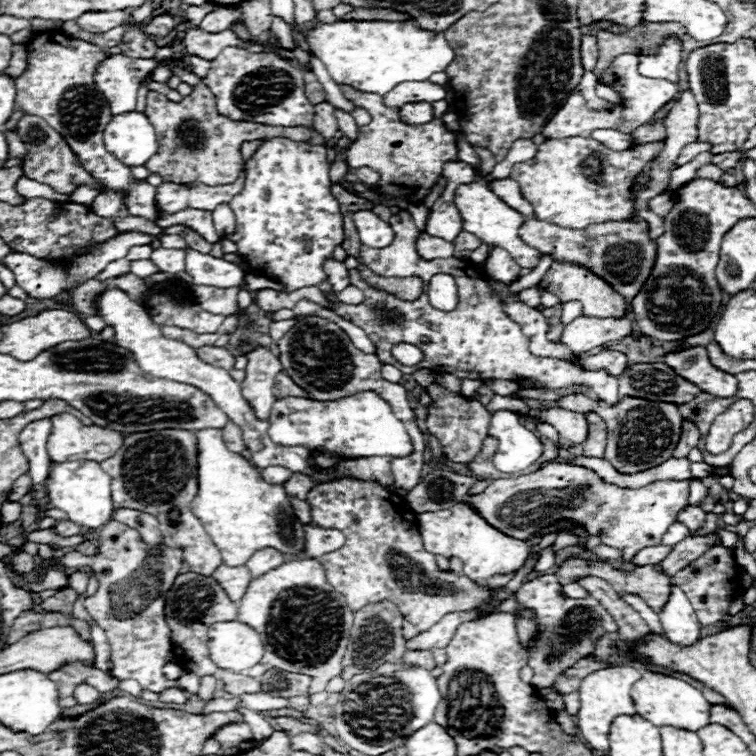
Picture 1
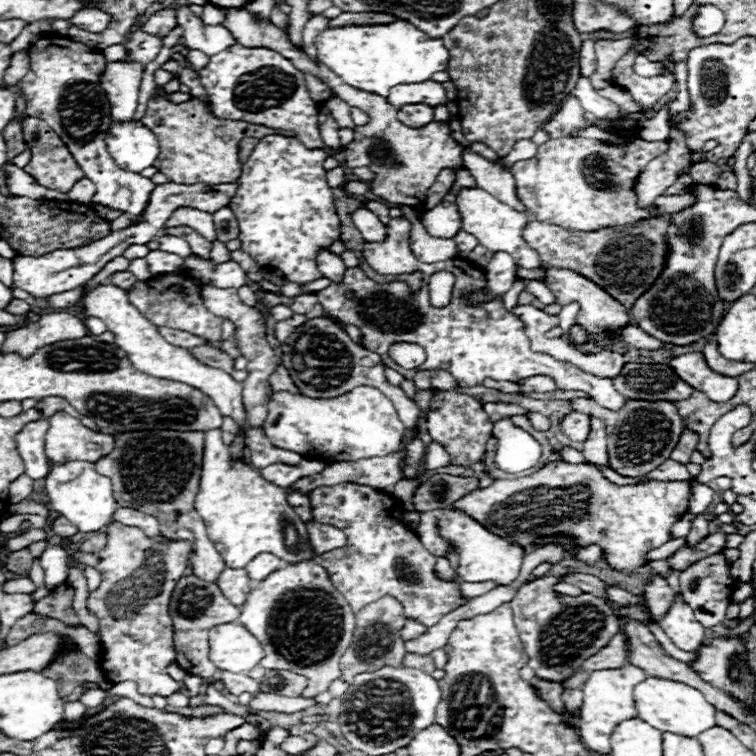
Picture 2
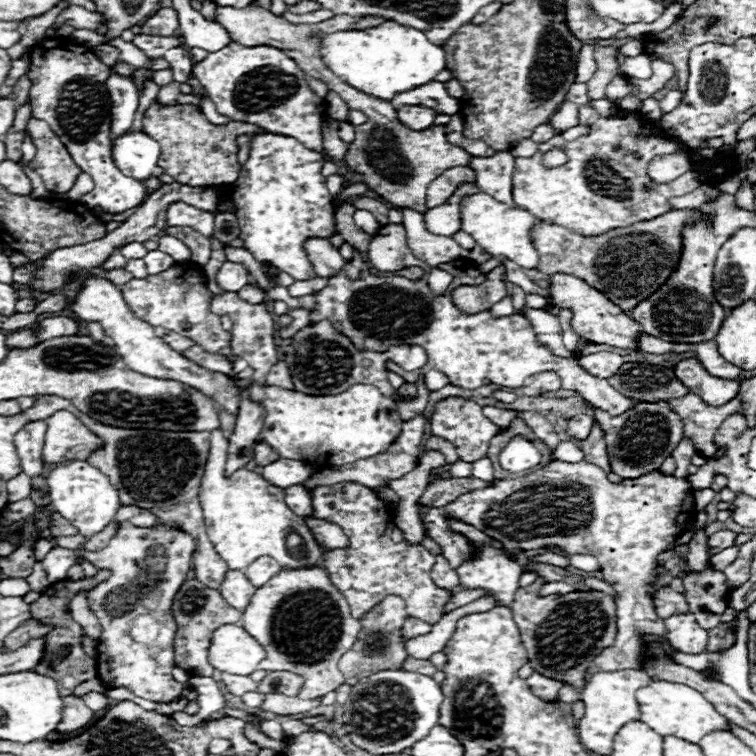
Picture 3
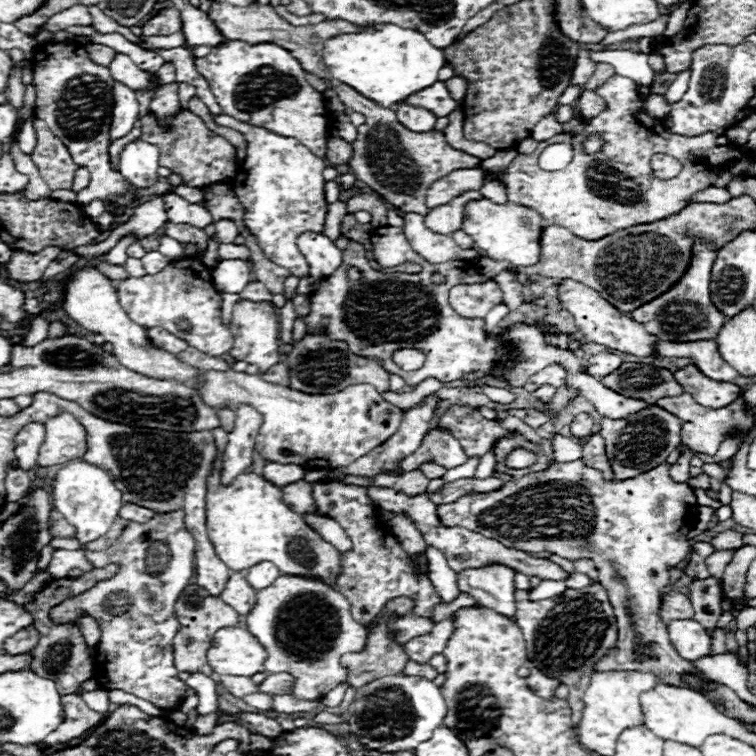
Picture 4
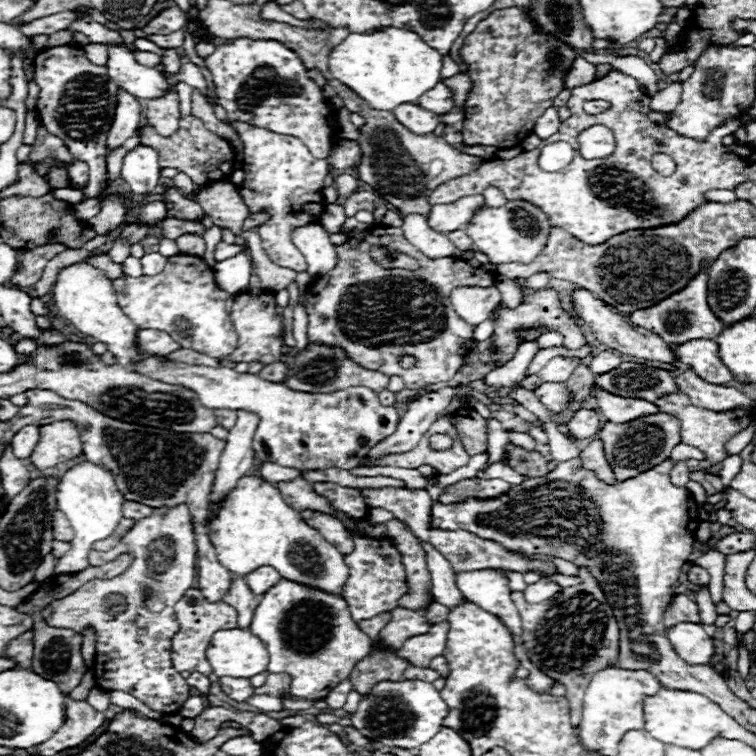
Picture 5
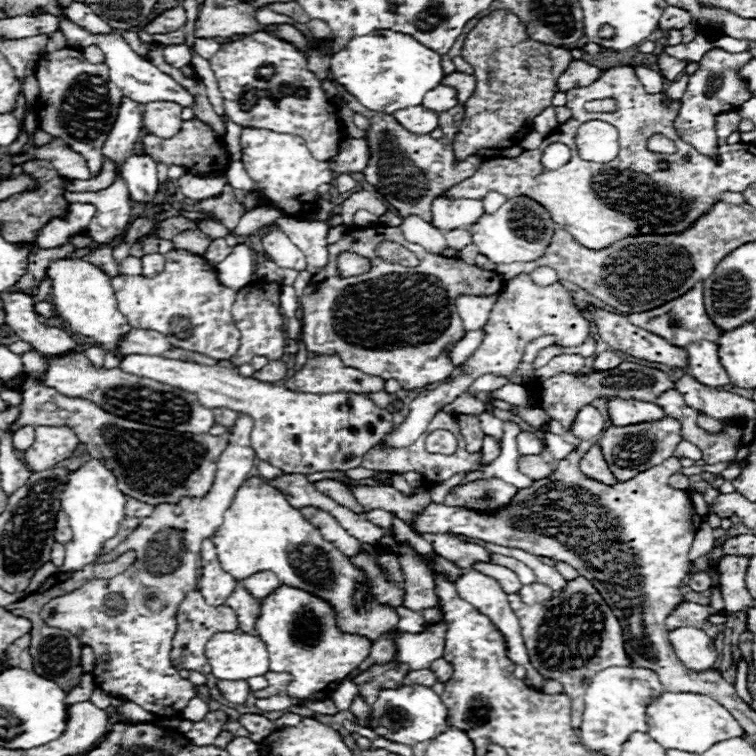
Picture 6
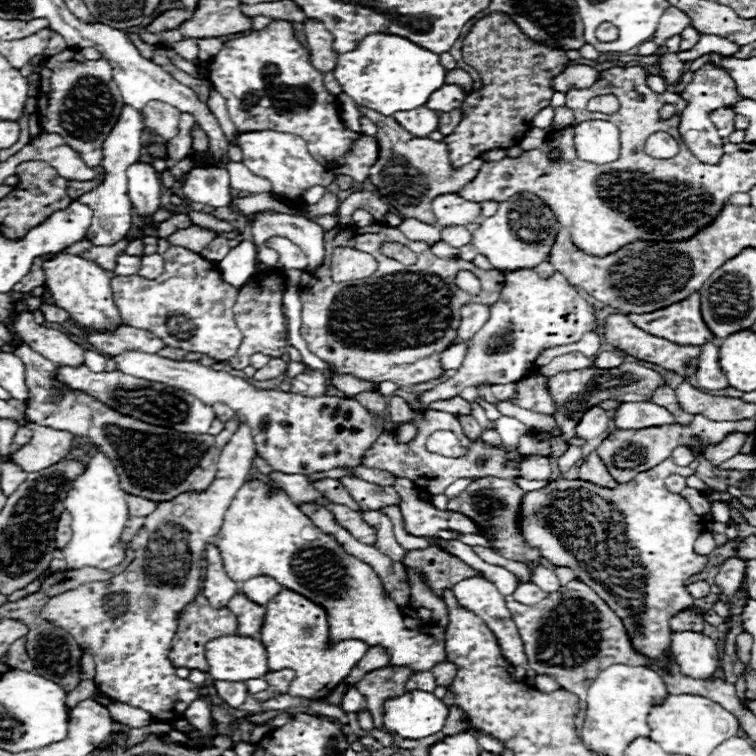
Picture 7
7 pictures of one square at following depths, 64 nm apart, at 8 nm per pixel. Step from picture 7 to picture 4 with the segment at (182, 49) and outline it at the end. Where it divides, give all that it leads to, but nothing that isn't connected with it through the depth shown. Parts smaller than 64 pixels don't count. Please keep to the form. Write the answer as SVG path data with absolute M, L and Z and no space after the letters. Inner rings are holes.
M166 62L166 64L156 72L160 84L170 84L170 82L174 82L174 74L176 74L176 70L174 70L174 64L172 64L172 62Z

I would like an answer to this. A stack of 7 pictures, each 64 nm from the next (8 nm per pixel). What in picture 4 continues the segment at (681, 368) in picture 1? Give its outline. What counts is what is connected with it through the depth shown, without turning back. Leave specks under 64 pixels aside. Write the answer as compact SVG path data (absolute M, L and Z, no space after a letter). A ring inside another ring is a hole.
M694 364L674 372L674 378L684 388L684 392L692 394L692 398L706 408L724 408L738 400L742 394L736 384L720 384L708 380Z

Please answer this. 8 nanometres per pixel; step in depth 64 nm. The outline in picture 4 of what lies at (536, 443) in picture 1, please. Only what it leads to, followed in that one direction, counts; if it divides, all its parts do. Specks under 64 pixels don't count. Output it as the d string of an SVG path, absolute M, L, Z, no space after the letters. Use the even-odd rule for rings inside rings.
M514 450L508 458L506 458L506 466L508 468L526 468L530 464L536 462L536 454L528 452L528 450Z

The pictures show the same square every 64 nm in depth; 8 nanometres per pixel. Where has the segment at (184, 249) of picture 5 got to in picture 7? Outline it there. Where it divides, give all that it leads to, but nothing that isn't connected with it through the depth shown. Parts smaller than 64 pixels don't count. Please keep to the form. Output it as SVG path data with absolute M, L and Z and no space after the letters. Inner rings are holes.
M192 224L190 228L184 228L184 230L174 232L172 236L168 236L168 242L172 246L184 246L184 248L200 254L206 248L206 244L212 240L212 236L218 236L218 234L212 232L212 230L204 230L204 228Z

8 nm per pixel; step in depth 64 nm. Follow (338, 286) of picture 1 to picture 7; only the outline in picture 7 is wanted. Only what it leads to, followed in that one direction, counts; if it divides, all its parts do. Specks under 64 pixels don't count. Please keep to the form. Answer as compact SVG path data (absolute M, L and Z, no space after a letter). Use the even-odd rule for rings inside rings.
M262 210L252 222L252 238L256 244L272 236L286 236L296 242L308 256L308 270L314 272L324 260L324 230L308 218Z

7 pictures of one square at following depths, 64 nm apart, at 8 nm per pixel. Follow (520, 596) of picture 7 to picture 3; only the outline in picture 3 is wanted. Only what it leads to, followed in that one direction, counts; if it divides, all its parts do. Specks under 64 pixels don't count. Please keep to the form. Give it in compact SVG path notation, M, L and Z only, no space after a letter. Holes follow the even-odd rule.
M546 582L542 588L540 588L540 596L550 596L550 594L568 594L568 592L574 592L576 588L566 584L566 582Z

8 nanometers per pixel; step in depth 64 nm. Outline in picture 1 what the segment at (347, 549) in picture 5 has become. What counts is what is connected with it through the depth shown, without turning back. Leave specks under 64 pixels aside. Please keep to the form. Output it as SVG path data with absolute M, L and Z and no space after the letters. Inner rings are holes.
M316 524L306 526L306 554L310 558L320 558L340 546L344 546L344 534L334 528L320 528Z

